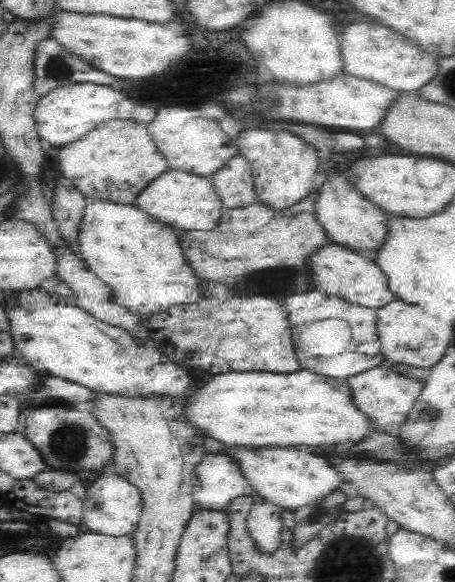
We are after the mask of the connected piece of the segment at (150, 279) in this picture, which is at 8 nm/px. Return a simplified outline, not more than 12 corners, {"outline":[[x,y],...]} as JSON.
{"outline":[[88,203],[80,259],[144,318],[198,299],[174,233]]}

